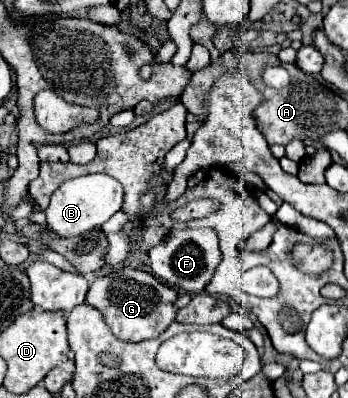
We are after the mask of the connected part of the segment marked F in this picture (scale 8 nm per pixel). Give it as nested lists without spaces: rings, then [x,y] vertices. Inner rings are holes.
[[[194,228],[194,230],[172,230],[158,246],[150,250],[150,266],[156,278],[166,282],[172,288],[184,290],[188,294],[198,294],[210,282],[216,266],[220,264],[218,236],[212,228]]]

